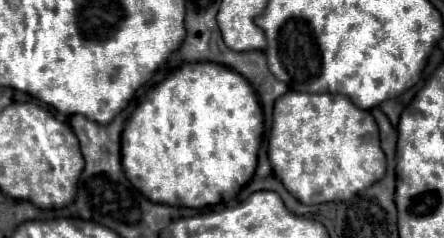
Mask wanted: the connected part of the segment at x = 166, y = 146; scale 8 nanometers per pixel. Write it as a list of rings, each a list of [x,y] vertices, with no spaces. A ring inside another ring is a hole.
[[[190,62],[190,64],[182,64],[170,78],[166,78],[164,82],[160,82],[146,98],[146,102],[142,102],[134,114],[130,116],[124,132],[122,132],[122,166],[126,176],[130,178],[130,182],[152,202],[160,202],[160,204],[170,204],[170,206],[188,206],[188,208],[202,208],[202,206],[210,206],[210,204],[222,204],[232,200],[242,186],[254,176],[256,164],[258,164],[258,148],[262,142],[262,134],[264,134],[264,114],[260,108],[260,102],[254,94],[254,88],[250,86],[250,82],[246,82],[246,78],[242,78],[242,74],[234,72],[228,66],[216,64],[216,62]]]

